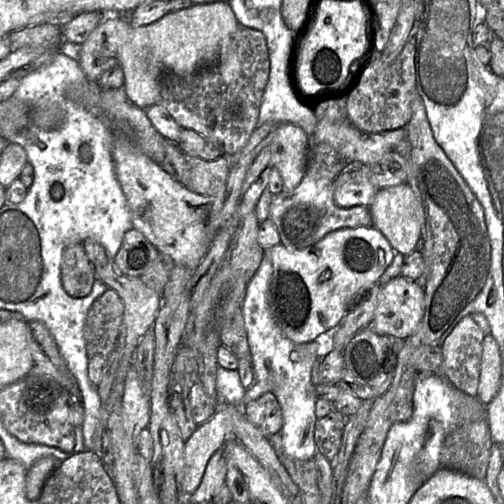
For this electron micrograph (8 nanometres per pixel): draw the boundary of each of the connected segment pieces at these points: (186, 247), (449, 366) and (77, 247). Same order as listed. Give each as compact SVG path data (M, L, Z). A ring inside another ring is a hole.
M113 142L112 156L116 176L130 208L133 228L141 232L159 253L170 257L175 265L197 268L211 245L206 226L209 218L222 207L222 190L213 196L196 194L147 155L121 142Z
M468 315L440 346L443 377L470 396L477 396L484 337L480 327Z
M78 241L69 242L61 258L61 282L72 297L87 296L96 278L96 272Z

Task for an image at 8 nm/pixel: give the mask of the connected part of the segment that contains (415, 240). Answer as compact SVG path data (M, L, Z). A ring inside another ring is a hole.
M408 184L378 190L369 211L372 226L385 236L396 253L407 256L420 246L426 211L418 190L414 190Z

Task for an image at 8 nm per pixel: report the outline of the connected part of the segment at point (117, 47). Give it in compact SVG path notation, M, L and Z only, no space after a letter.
M227 2L192 4L166 13L157 21L134 27L128 15L107 16L81 44L77 61L86 77L97 81L108 69L120 67L128 99L142 109L160 105L160 78L164 73L186 77L214 66L238 22Z

